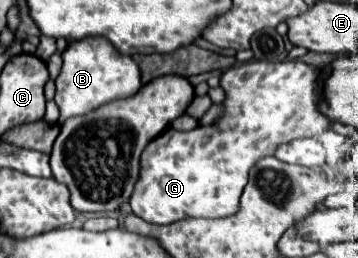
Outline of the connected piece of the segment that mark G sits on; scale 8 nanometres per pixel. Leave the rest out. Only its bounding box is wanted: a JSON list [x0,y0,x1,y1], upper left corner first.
[131,61,331,225]

